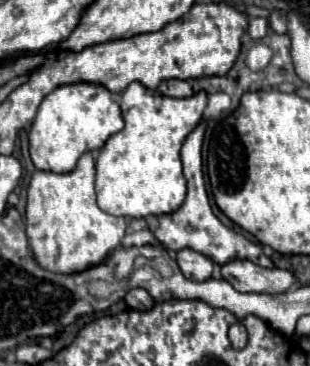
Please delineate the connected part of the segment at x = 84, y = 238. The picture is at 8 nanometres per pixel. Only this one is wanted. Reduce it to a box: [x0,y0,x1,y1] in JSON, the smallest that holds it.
[27,151,125,273]

